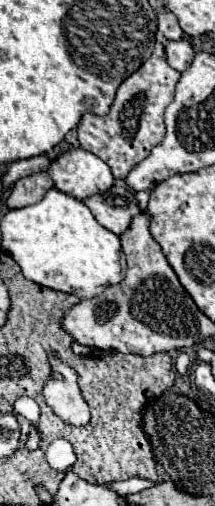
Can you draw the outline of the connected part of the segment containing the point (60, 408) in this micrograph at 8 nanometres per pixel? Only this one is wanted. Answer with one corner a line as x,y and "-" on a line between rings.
51,351
49,363
55,371
59,371
63,375
63,379
53,381
51,385
45,385
45,389
43,389
45,403
65,423
79,425
79,415
73,415
73,411
77,411
77,407
81,407
79,405
81,399
79,399
79,387
77,387
77,373
69,365
61,363
61,357
55,351

